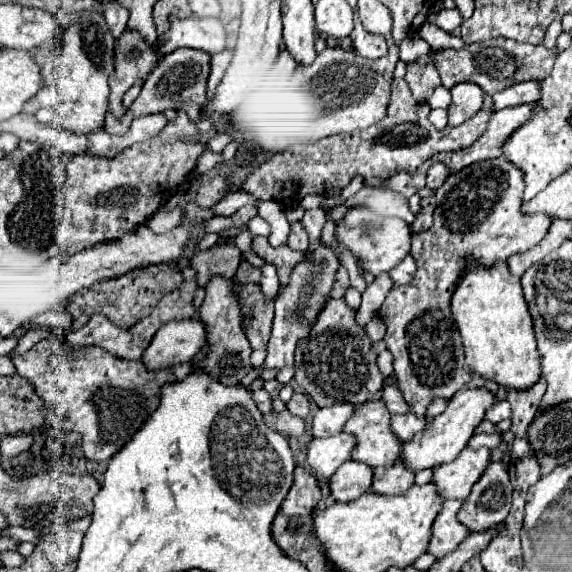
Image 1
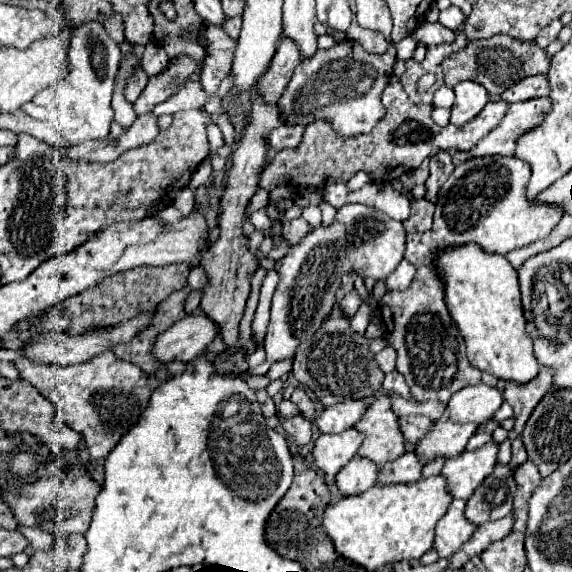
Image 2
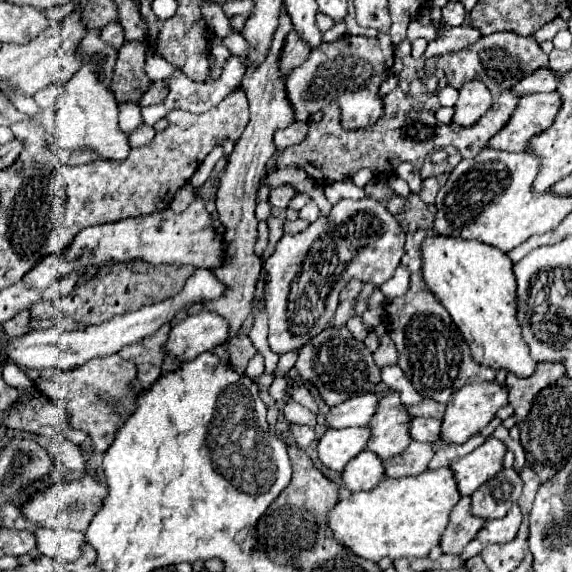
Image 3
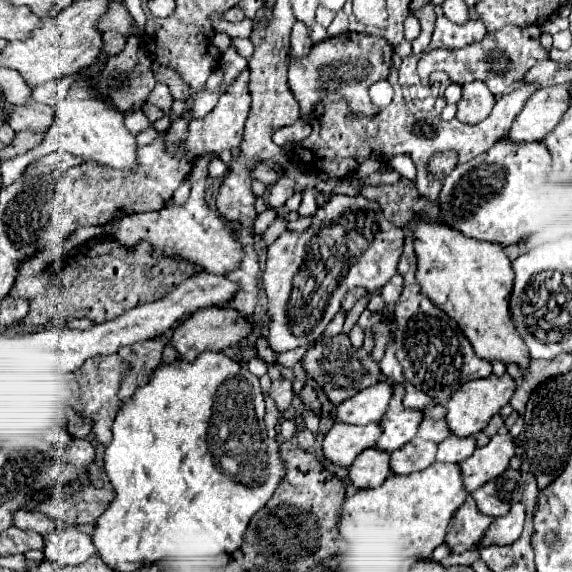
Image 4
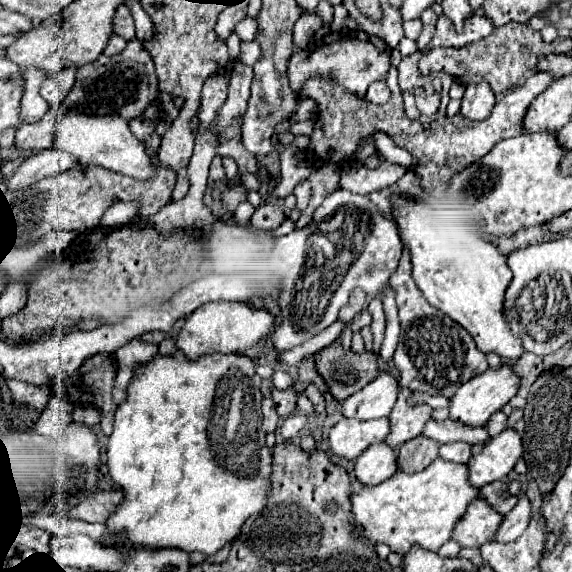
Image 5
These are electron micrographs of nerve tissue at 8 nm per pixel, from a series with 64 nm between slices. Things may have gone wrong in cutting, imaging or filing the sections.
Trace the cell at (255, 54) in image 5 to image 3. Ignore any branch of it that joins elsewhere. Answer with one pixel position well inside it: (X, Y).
(237, 45)

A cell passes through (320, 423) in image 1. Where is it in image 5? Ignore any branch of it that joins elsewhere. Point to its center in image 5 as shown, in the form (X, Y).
(376, 400)

